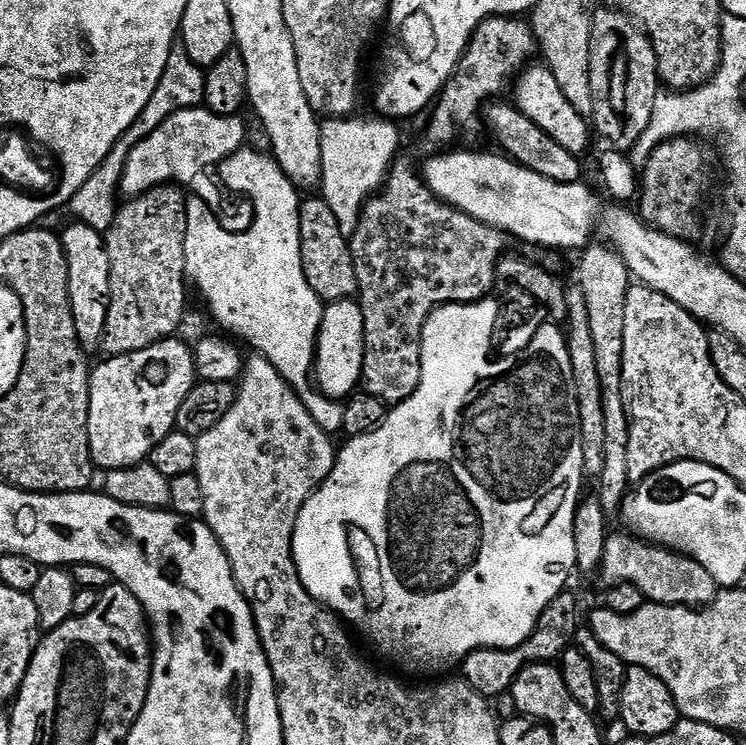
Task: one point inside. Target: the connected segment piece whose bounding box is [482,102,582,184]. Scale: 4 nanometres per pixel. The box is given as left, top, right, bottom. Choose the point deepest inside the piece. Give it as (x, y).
(518, 138)

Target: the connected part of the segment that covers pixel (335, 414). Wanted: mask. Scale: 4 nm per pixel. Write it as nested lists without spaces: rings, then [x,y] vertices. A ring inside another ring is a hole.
[[[251,150],[235,152],[228,160],[222,161],[218,175],[228,192],[240,188],[240,192],[256,196],[256,208],[260,208],[260,216],[264,216],[268,224],[252,228],[252,236],[224,236],[224,232],[216,228],[221,217],[208,209],[209,201],[189,199],[184,247],[187,279],[195,291],[196,288],[200,291],[213,318],[226,331],[245,340],[253,353],[267,358],[270,366],[278,370],[323,432],[343,433],[344,404],[331,400],[314,386],[316,339],[325,305],[320,296],[310,290],[302,266],[301,193],[271,155]]]

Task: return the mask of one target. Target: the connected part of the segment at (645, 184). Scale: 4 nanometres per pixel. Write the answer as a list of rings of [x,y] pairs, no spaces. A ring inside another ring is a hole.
[[[692,138],[665,140],[653,149],[638,180],[638,215],[644,223],[685,242],[695,241],[700,232],[700,211],[712,184],[705,145]]]

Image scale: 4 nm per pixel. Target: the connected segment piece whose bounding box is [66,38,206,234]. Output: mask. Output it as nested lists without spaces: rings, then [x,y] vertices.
[[[177,38],[172,44],[170,58],[166,62],[166,70],[162,70],[162,78],[158,78],[158,86],[154,94],[150,94],[150,102],[146,102],[140,117],[132,123],[130,130],[126,130],[126,134],[122,134],[122,138],[112,147],[110,154],[106,154],[102,166],[98,166],[98,170],[94,170],[91,178],[82,182],[78,194],[74,194],[74,198],[68,200],[66,212],[72,215],[71,219],[75,223],[85,224],[90,226],[90,230],[98,230],[107,234],[110,226],[114,226],[114,218],[122,204],[120,183],[124,167],[130,158],[130,152],[134,150],[134,146],[138,146],[138,142],[150,138],[150,134],[154,134],[154,130],[158,130],[158,126],[162,126],[166,118],[187,108],[198,108],[203,105],[205,75],[205,69],[192,61],[190,54],[186,54],[183,40]]]

